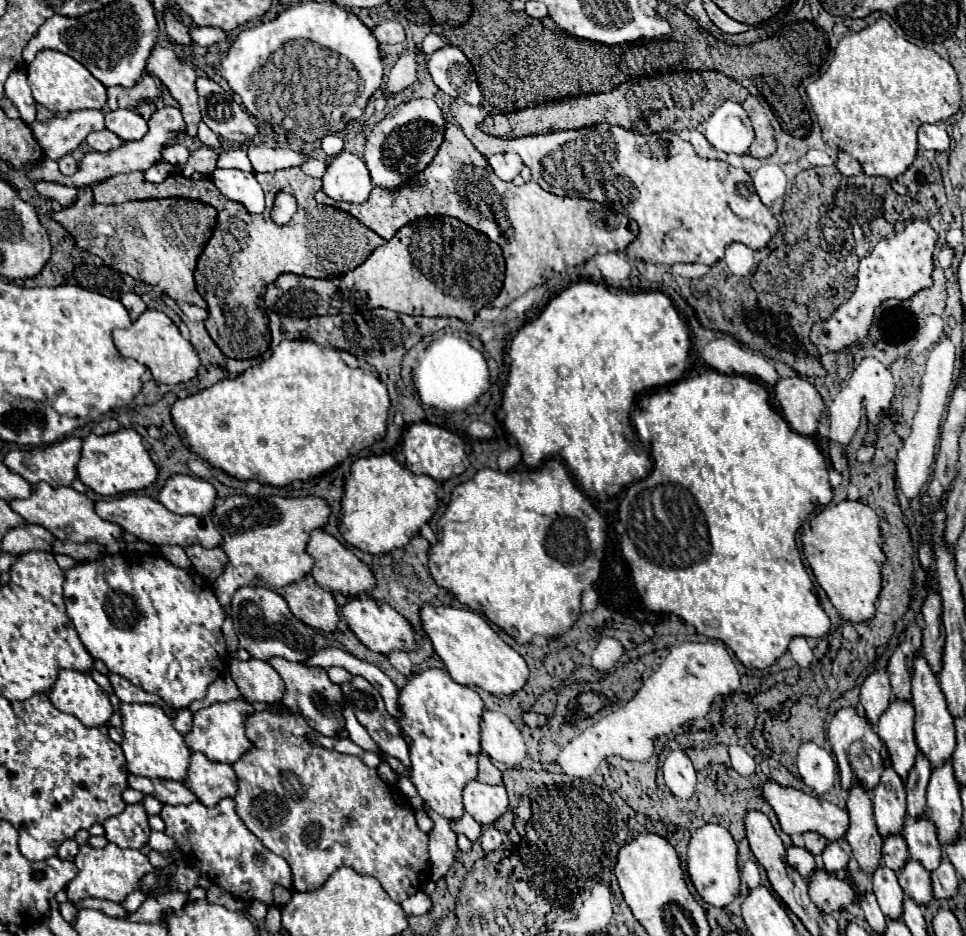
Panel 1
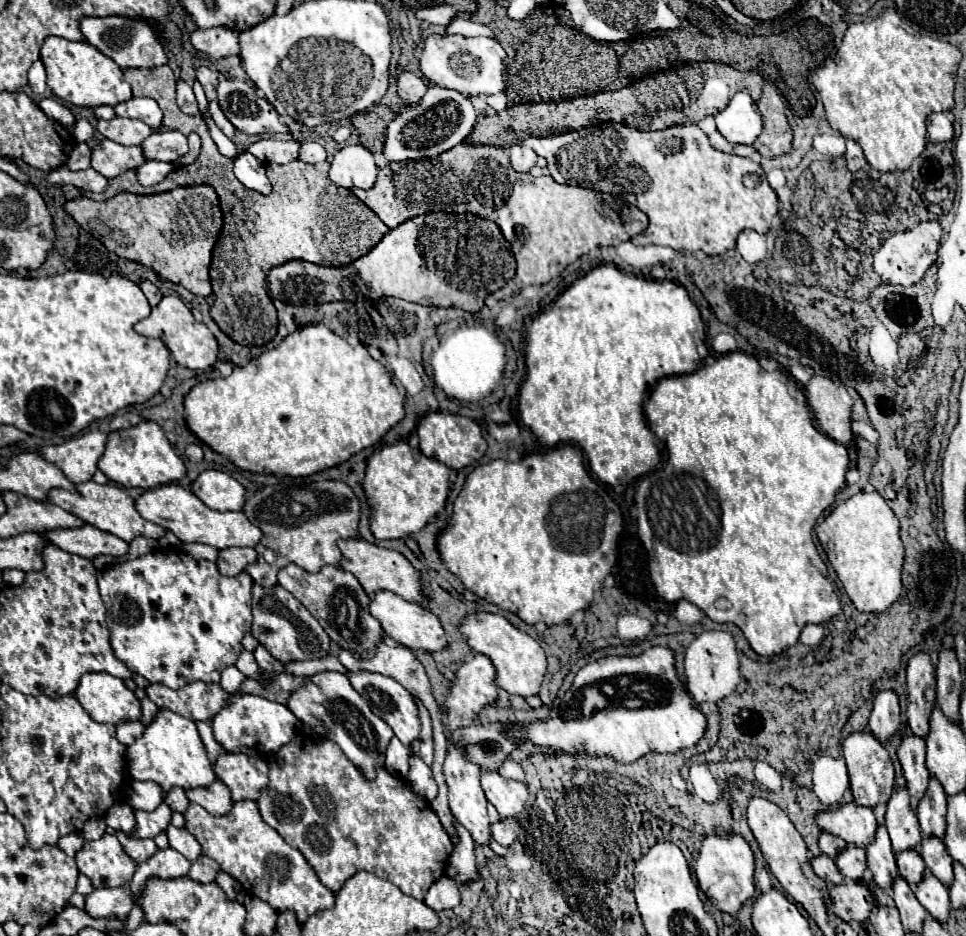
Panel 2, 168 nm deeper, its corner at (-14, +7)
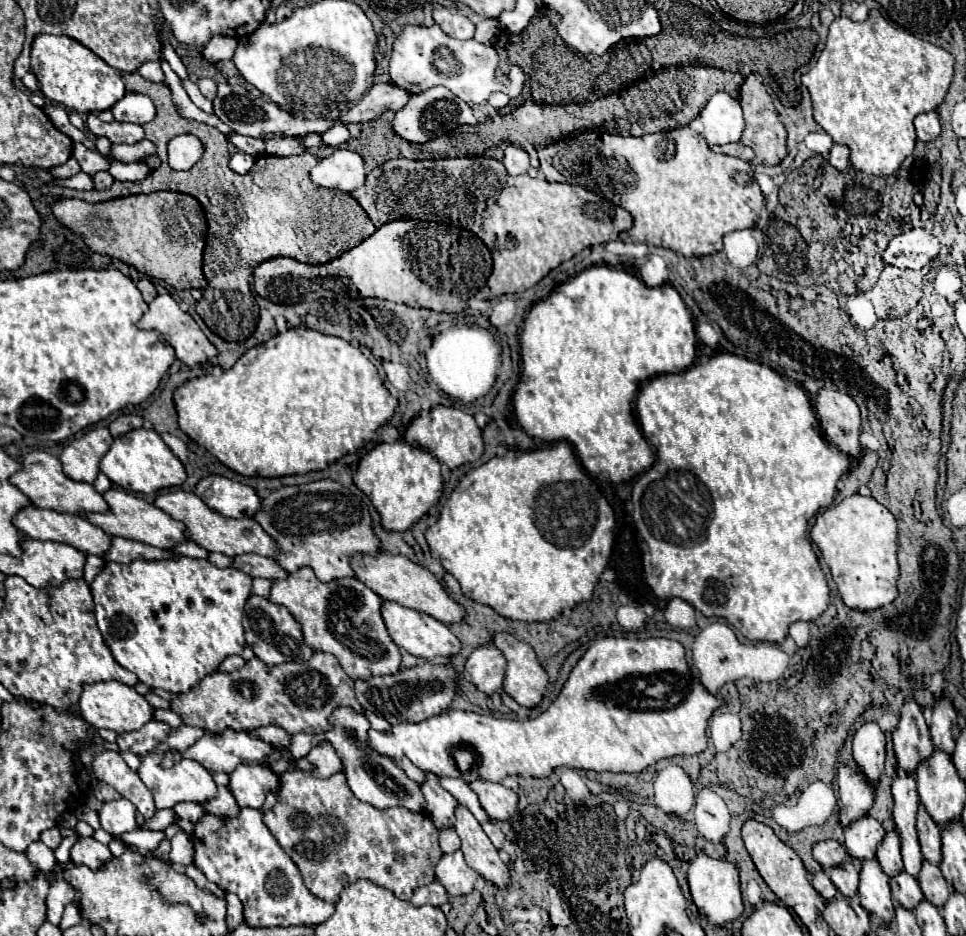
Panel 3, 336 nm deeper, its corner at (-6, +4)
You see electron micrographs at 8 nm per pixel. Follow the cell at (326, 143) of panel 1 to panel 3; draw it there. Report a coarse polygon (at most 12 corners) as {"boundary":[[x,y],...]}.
{"boundary":[[334,125],[322,133],[326,145],[338,147],[350,139],[344,125]]}

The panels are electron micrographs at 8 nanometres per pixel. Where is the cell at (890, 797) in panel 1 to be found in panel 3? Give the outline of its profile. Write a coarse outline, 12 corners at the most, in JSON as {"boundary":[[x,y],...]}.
{"boundary":[[898,829],[884,835],[878,845],[882,871],[890,877],[902,867]]}

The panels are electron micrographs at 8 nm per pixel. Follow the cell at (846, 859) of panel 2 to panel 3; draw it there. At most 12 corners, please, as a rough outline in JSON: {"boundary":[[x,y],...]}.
{"boundary":[[852,861],[830,869],[830,879],[846,897],[858,891],[858,869]]}

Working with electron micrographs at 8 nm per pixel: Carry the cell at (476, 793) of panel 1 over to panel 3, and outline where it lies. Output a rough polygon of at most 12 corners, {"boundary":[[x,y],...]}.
{"boundary":[[492,781],[470,787],[492,821],[516,813],[518,795]]}

